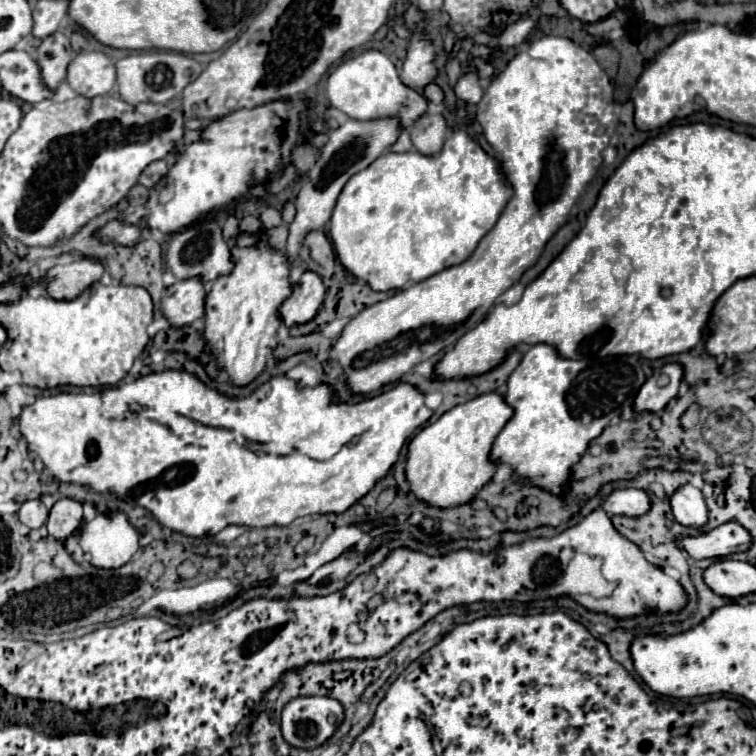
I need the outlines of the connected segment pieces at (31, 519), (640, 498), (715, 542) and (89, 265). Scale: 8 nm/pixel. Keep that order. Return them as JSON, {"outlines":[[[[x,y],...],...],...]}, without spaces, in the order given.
{"outlines":[[[[26,500],[20,506],[18,516],[20,516],[22,524],[26,524],[32,530],[36,530],[36,528],[40,528],[40,526],[46,524],[46,520],[48,520],[48,508],[40,500]]],[[[624,488],[614,490],[602,504],[604,512],[608,516],[644,516],[650,510],[650,496],[644,490],[636,488]]],[[[726,522],[696,538],[686,538],[682,546],[692,558],[724,558],[734,552],[746,552],[752,546],[750,532],[738,522]]],[[[94,260],[70,262],[66,266],[54,266],[46,274],[46,290],[56,300],[72,300],[82,290],[100,280],[104,266]]]]}

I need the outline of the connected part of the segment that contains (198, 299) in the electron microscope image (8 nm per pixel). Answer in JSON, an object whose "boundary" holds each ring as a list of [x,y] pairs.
{"boundary":[[[200,278],[176,282],[162,296],[162,314],[170,326],[184,328],[202,318],[202,298],[206,290]]]}

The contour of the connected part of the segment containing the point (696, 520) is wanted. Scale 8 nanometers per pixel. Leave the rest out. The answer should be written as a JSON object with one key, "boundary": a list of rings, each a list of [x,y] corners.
{"boundary":[[[686,484],[672,494],[670,506],[672,506],[674,520],[682,526],[702,528],[708,522],[708,510],[702,492],[692,484]]]}

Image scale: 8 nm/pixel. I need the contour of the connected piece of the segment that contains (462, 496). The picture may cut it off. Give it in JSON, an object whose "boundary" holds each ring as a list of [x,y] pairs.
{"boundary":[[[490,392],[444,412],[434,424],[424,426],[410,440],[404,466],[414,496],[436,508],[454,508],[470,502],[496,472],[496,464],[488,460],[488,452],[510,418],[512,408],[506,404],[504,396]]]}

